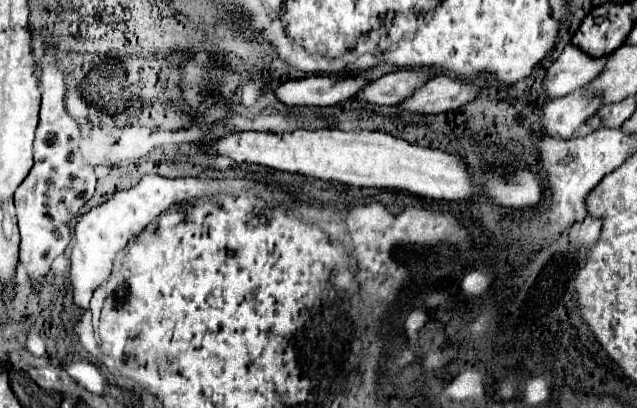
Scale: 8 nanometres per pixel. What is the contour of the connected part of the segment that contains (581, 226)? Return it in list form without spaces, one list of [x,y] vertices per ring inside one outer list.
[[[586,217],[582,223],[574,223],[568,237],[570,237],[570,245],[572,247],[584,247],[588,249],[590,245],[594,245],[598,241],[598,235],[600,235],[600,219],[594,219],[594,217]]]

